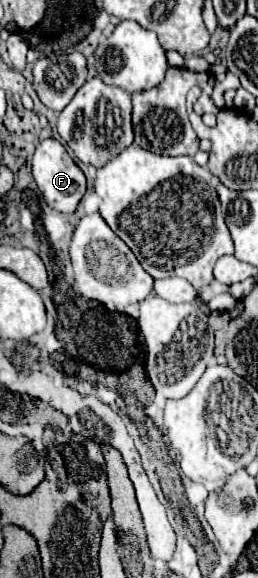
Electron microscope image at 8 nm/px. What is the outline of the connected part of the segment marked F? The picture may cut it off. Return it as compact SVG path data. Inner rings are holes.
M45 139L39 143L35 157L33 157L33 177L47 205L61 213L73 213L87 187L83 171L77 167L77 163L71 159L67 149L57 139Z

